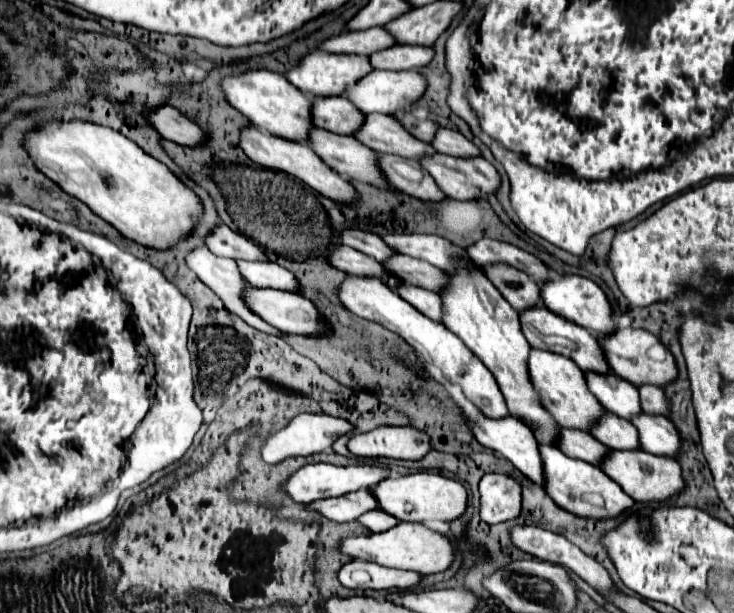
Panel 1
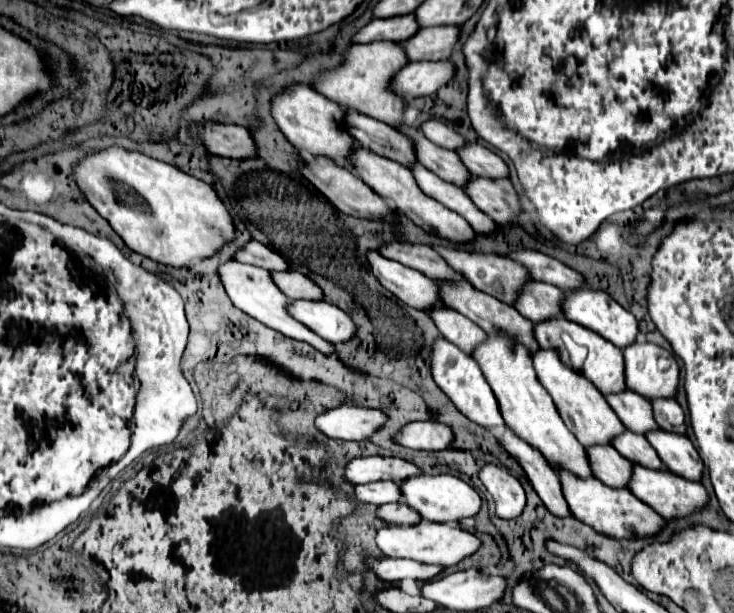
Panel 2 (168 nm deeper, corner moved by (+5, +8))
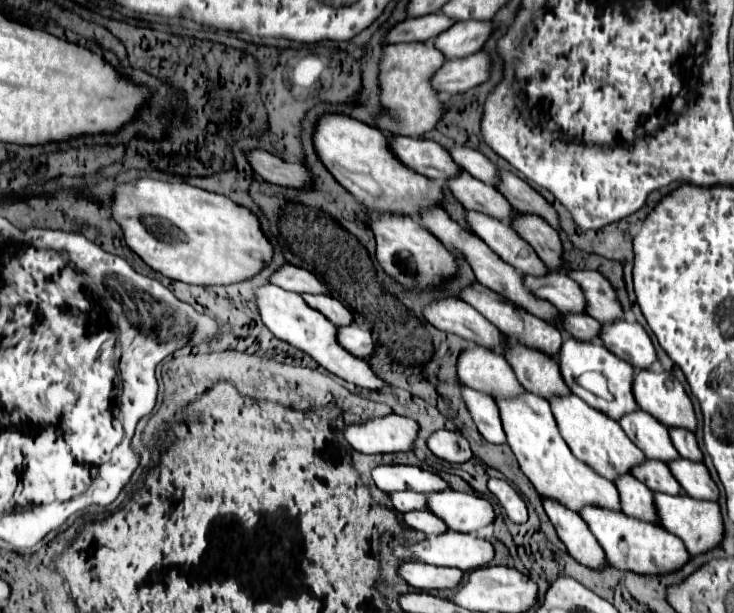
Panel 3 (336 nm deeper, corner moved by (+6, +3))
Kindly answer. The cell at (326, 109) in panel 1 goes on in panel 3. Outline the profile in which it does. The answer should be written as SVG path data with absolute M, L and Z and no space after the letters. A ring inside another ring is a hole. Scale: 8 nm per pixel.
M396 135L388 139L388 147L400 163L428 179L438 179L444 183L448 177L452 177L452 173L456 173L456 169L460 169L452 157L448 157L444 147L428 139Z

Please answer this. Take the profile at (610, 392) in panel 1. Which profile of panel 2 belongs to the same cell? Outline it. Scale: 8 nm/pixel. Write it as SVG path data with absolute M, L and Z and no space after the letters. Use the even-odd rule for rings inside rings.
M625 390L621 394L605 396L609 406L615 410L625 428L633 428L633 432L641 432L645 436L645 428L659 428L653 420L653 408L649 408L649 400Z

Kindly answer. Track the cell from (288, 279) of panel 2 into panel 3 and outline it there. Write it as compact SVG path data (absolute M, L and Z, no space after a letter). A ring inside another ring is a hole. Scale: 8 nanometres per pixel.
M302 293L302 299L308 303L308 307L320 311L334 325L350 325L352 323L352 313L348 313L348 309L340 301L336 301L334 297Z

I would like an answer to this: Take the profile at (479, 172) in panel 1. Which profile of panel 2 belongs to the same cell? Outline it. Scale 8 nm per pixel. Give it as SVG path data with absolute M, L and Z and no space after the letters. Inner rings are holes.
M473 178L465 192L471 200L487 212L497 224L507 226L521 214L521 200L509 180L487 180L487 178Z

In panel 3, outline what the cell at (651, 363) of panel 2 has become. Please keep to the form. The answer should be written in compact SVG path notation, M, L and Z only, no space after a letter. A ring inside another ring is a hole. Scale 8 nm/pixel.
M652 367L640 369L634 377L632 393L638 407L654 415L666 427L684 425L690 431L696 429L692 401L670 371L654 371Z

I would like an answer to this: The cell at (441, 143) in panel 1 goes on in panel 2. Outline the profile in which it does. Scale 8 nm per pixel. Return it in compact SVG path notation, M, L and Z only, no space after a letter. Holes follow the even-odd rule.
M467 142L457 154L463 160L463 164L471 170L471 174L475 174L475 176L485 176L491 180L509 178L507 164L495 152L491 154L491 150L487 150L481 144Z

